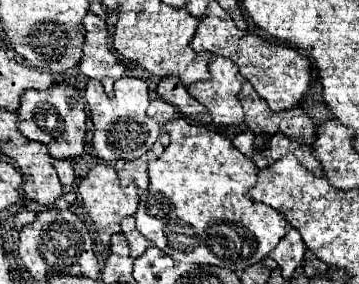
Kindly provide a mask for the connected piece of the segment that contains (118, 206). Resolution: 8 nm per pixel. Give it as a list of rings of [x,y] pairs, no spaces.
[[[98,164],[94,166],[88,176],[78,184],[78,192],[84,200],[84,206],[90,214],[90,218],[94,220],[94,226],[100,234],[100,240],[110,246],[110,236],[120,232],[120,220],[126,216],[134,216],[136,208],[138,208],[138,188],[134,184],[122,188],[118,178],[116,178],[116,170],[112,164]]]

